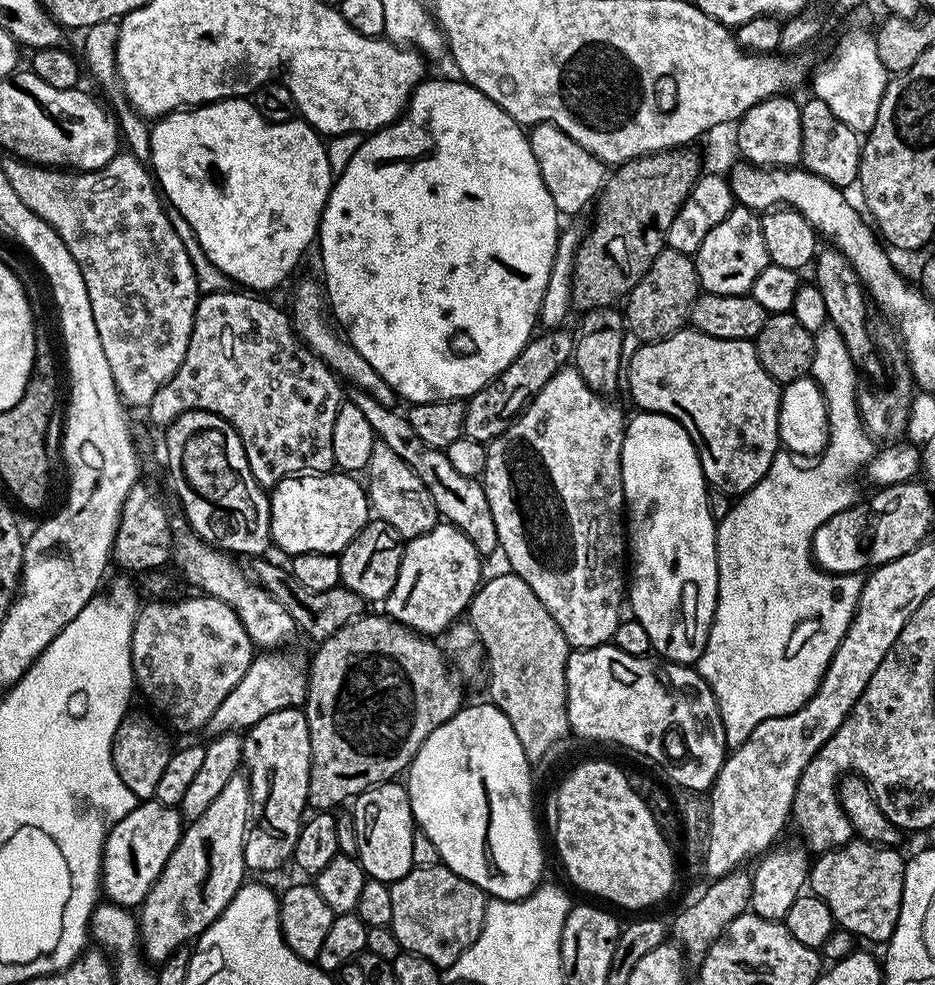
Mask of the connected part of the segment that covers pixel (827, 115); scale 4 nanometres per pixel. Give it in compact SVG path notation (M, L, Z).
M809 98L808 101L803 101L800 104L800 117L802 118L802 150L800 151L800 158L803 167L818 178L830 182L835 188L848 190L851 184L853 187L860 179L861 133L856 132L850 126L846 126L846 122L842 122L842 118L838 118L834 114L834 110L830 110L830 106L826 106L826 102L815 98Z

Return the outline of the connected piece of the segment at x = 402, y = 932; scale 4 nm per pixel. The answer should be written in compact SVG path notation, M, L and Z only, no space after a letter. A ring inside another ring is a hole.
M444 863L425 868L413 867L402 878L392 881L390 885L392 923L390 925L394 938L398 938L401 949L413 952L430 962L438 969L454 966L458 958L476 941L486 918L486 906L489 897L474 882L454 874Z

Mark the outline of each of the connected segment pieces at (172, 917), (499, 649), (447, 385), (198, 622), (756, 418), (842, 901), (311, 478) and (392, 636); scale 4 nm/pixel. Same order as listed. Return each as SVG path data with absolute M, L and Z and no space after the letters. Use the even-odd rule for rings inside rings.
M237 774L226 782L206 814L181 831L174 854L170 854L162 874L138 908L140 946L149 961L163 962L179 948L191 945L195 936L203 937L245 883L244 833L251 810L247 775Z
M507 575L492 576L489 580L487 577L481 583L468 604L466 620L477 632L477 638L484 648L491 703L495 704L498 710L502 710L506 718L510 718L510 726L514 726L514 734L518 734L518 742L522 742L522 750L529 765L536 766L536 763L546 759L548 751L570 732L566 694L566 662L570 649L562 630L558 630L558 622L554 622L550 610L542 606L538 594L534 594L534 590L530 590L530 586L526 586L520 576Z
M462 78L455 79L425 79L413 90L408 107L395 124L388 124L361 139L358 154L350 158L350 166L335 177L318 233L320 260L324 263L322 284L335 323L346 333L348 343L370 362L370 366L374 366L374 370L378 370L378 374L382 374L397 397L401 401L408 400L409 405L439 400L463 401L482 390L495 376L502 374L514 358L518 358L537 331L542 294L546 294L546 282L550 282L556 243L562 231L561 217L554 206L554 198L550 198L550 190L546 190L546 182L542 182L528 132L510 118L502 106L490 102L482 90Z
M192 594L185 600L168 600L172 598L152 598L141 607L136 615L132 631L132 678L135 687L177 728L180 732L196 732L203 729L209 718L222 706L222 698L242 682L242 674L250 666L254 655L254 645L246 626L222 602L213 596Z
M681 330L664 340L654 340L641 343L639 350L626 360L626 384L628 380L628 392L632 395L635 406L642 412L661 412L670 418L674 418L690 434L690 438L696 447L696 453L700 459L700 465L704 471L705 481L712 488L720 488L729 494L743 494L749 492L759 480L770 470L770 462L776 457L781 447L779 434L779 412L781 399L781 385L776 383L766 370L762 370L762 362L758 362L755 343L751 340L727 340L726 338L710 338L706 334L695 330Z
M853 838L840 848L819 853L811 861L808 874L811 895L822 898L822 902L830 906L837 928L846 929L861 941L873 940L880 946L887 945L902 910L906 860L896 851L895 847L886 844Z
M339 470L323 474L301 474L287 476L277 482L270 492L270 532L271 543L281 548L288 558L321 552L322 554L339 554L344 547L356 537L370 519L368 494L363 483L355 475L345 474Z
M365 614L359 616L357 620L351 620L348 624L342 626L330 638L319 641L316 653L312 656L312 664L307 665L308 670L308 697L305 698L302 711L306 722L310 726L310 754L312 755L312 765L310 766L310 778L308 779L308 804L316 810L332 810L335 804L344 804L353 798L361 796L368 788L373 788L375 784L386 784L397 779L396 776L405 771L412 759L418 754L422 742L430 738L438 726L442 726L448 721L454 713L459 712L462 707L460 701L460 688L452 681L453 673L450 671L450 664L444 661L444 656L440 653L440 648L436 645L435 639L427 636L421 636L414 629L400 624L397 620L390 619L386 614L380 616L371 616Z

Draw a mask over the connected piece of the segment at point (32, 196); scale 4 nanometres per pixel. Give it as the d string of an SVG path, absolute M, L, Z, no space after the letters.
M118 154L106 166L102 166L93 172L82 172L79 170L57 170L52 166L41 166L33 164L19 158L8 158L5 164L2 164L2 171L6 174L6 182L14 186L14 194L38 214L55 232L66 242L70 254L74 254L74 262L78 262L78 270L82 270L82 278L86 282L86 294L90 294L90 310L94 310L94 326L98 326L98 338L102 338L102 350L106 350L106 362L110 362L110 374L114 378L117 390L120 391L120 398L125 405L143 409L162 390L170 378L182 366L182 358L186 358L186 346L190 342L190 334L194 326L194 314L196 313L196 304L200 301L202 289L196 281L196 268L192 265L192 256L188 253L188 248L184 245L182 237L176 233L176 228L172 225L173 217L164 213L166 209L165 201L158 191L158 185L154 179L153 173L146 167L145 161L131 154Z

